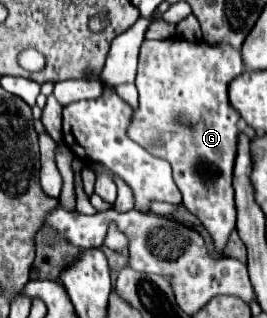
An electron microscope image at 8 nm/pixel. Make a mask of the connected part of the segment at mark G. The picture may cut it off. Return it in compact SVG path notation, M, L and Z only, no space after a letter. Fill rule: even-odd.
M179 36L167 40L145 40L139 52L139 70L135 86L139 90L139 108L133 112L133 120L127 128L127 136L143 146L149 154L165 158L173 168L173 178L183 194L185 208L195 214L209 230L215 250L221 252L229 234L235 230L235 200L233 200L233 162L237 156L239 140L239 114L227 100L229 82L243 72L243 60L239 50L229 44L189 42Z

